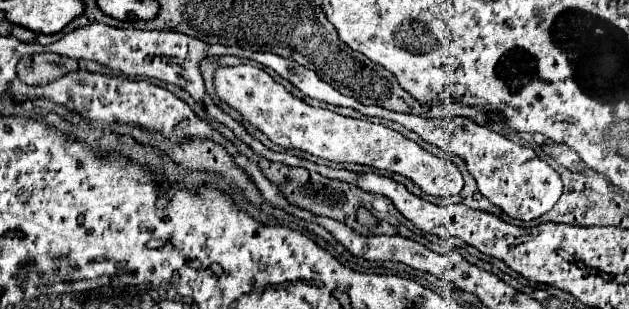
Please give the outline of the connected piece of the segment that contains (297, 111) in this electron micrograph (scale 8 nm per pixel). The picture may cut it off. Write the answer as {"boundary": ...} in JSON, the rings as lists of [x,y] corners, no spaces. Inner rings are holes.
{"boundary":[[[254,65],[218,67],[214,71],[216,95],[236,109],[252,127],[262,131],[272,143],[284,149],[300,149],[324,161],[360,163],[374,169],[392,171],[414,181],[424,193],[434,197],[458,195],[464,187],[462,173],[450,161],[438,159],[424,151],[418,143],[402,137],[400,133],[366,121],[342,117],[330,109],[310,107],[302,99],[292,97],[280,83],[276,83],[264,69]]]}

